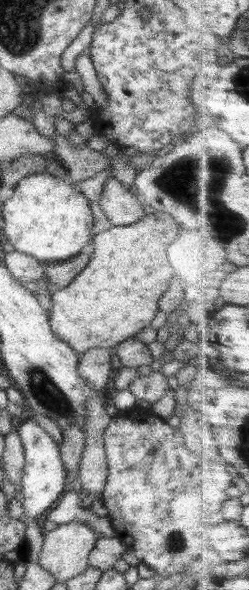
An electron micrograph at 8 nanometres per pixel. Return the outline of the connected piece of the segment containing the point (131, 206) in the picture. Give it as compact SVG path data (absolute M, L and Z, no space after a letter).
M115 178L106 181L99 204L114 226L131 225L145 217L141 200Z

